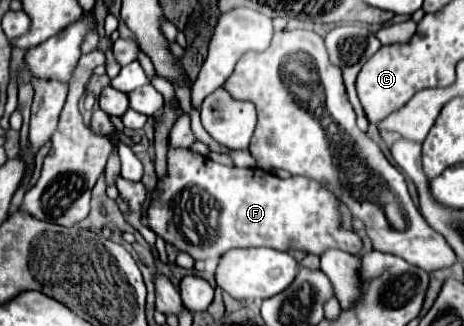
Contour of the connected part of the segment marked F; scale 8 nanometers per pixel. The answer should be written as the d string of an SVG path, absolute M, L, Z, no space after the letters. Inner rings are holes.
M168 145L168 153L166 153L166 175L160 179L158 187L156 187L156 193L146 209L146 217L148 217L148 227L158 235L162 237L166 243L172 243L178 251L184 251L188 253L192 259L208 259L208 257L220 257L222 253L234 249L234 247L272 247L272 249L278 249L278 251L290 251L290 249L300 249L304 253L310 253L310 255L316 255L320 257L322 253L326 253L328 249L340 249L340 251L346 251L350 255L358 255L362 251L362 239L352 231L352 229L346 229L342 227L342 215L340 215L340 199L330 191L326 189L320 181L314 181L310 177L288 177L288 179L280 179L264 169L240 169L240 167L226 167L226 165L220 165L220 163L214 163L210 157L202 157L190 149L182 149L182 147L174 147ZM186 209L196 209L192 211L192 217L190 213L186 213L186 219L194 219L196 225L190 229L190 225L186 227L186 221L184 221L184 211Z

